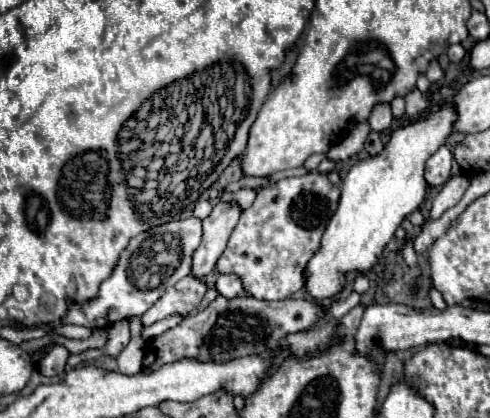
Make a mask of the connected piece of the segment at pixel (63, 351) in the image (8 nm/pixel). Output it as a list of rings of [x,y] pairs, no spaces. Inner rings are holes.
[[[54,345],[50,349],[50,353],[40,361],[40,373],[46,375],[46,377],[56,377],[56,375],[64,375],[64,367],[66,367],[66,361],[68,361],[70,353],[66,347],[62,345]]]

